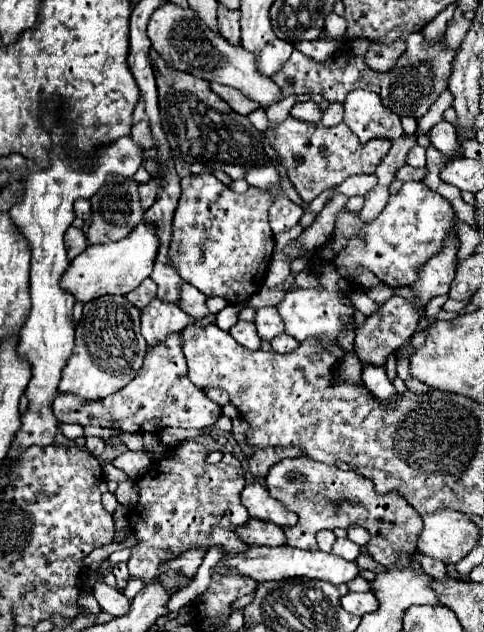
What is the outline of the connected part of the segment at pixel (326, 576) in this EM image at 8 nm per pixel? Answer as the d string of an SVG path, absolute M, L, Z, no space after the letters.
M248 546L248 552L244 552L244 556L236 556L234 560L228 560L228 564L224 564L224 560L220 560L216 564L214 572L226 572L228 568L244 572L244 576L250 576L256 582L304 576L304 578L322 580L322 582L330 582L330 584L348 584L360 574L360 568L358 568L356 562L350 562L350 560L340 558L340 556L320 552L320 550L318 552L306 552L306 550L296 550L296 548L290 548L290 546L278 546L278 548Z

